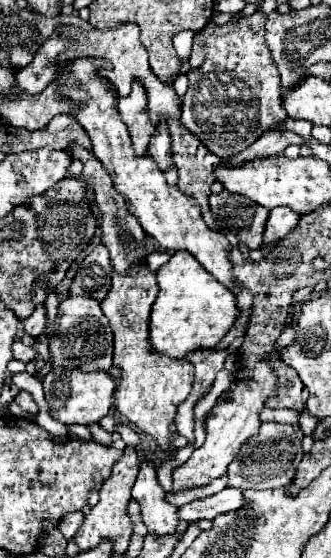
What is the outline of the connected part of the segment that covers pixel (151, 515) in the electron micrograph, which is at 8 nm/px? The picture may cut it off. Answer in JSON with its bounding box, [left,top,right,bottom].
[132,460,180,538]

